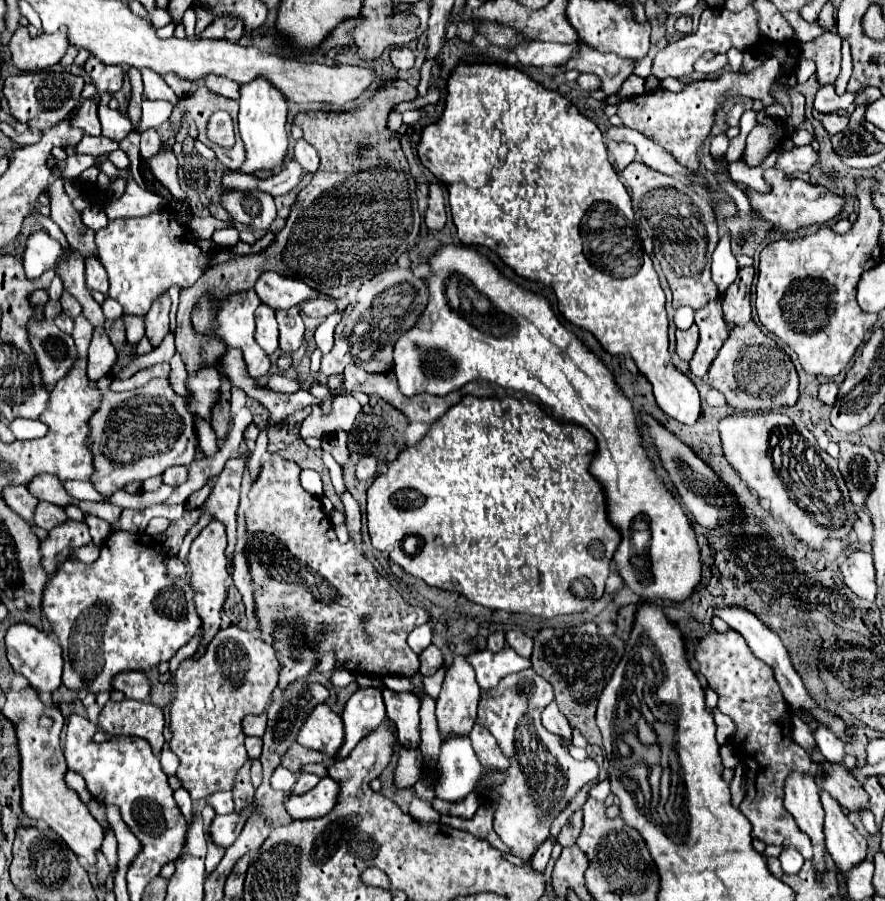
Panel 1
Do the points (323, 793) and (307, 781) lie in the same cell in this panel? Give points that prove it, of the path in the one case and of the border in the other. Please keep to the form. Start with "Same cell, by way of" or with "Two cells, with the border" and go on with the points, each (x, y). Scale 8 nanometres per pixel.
Two cells, with the border (291, 793), (295, 795), (304, 795), (305, 793), (311, 791), (313, 787), (316, 787), (319, 784), (320, 779)

